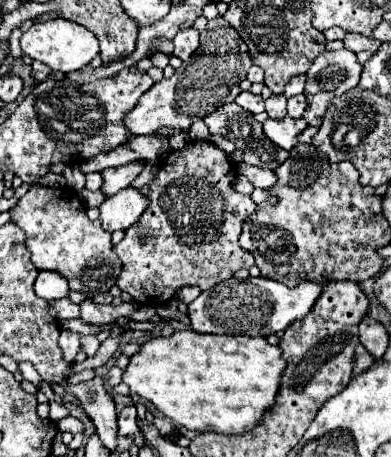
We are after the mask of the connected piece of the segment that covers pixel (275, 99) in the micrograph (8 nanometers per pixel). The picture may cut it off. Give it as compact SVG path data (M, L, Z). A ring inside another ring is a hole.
M280 94L280 96L270 96L266 100L266 112L270 118L284 118L286 116L286 96Z

